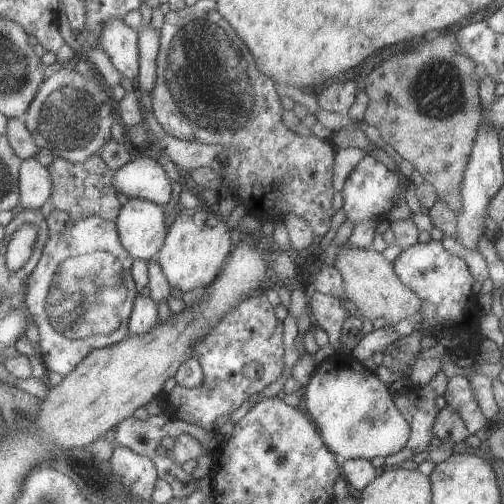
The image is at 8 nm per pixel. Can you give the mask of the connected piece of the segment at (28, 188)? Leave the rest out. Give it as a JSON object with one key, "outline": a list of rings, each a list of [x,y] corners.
{"outline":[[[37,157],[26,159],[21,168],[22,206],[38,209],[53,198],[55,184],[52,171]]]}

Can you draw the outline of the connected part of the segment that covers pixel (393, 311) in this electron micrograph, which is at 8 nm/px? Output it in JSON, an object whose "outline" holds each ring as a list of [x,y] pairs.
{"outline":[[[346,242],[342,248],[337,249],[333,265],[343,276],[345,298],[356,304],[364,318],[372,321],[384,317],[387,324],[395,325],[403,318],[408,318],[421,310],[420,297],[400,280],[392,262],[388,261],[381,252],[371,247],[366,249],[350,247]]]}

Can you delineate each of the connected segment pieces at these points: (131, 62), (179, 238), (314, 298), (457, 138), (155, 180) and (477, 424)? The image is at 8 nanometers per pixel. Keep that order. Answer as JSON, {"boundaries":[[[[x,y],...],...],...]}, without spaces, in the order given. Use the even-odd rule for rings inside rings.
{"boundaries":[[[[113,18],[102,25],[99,34],[99,48],[110,59],[116,70],[126,78],[136,82],[139,73],[139,46],[136,30],[126,25],[122,19]]],[[[181,208],[173,223],[168,226],[165,243],[158,257],[170,286],[193,295],[204,292],[210,286],[232,250],[231,230],[227,224],[218,220],[216,226],[200,226],[192,219],[197,211],[196,208]]],[[[309,283],[305,287],[308,287],[308,296],[310,296],[309,306],[312,312],[312,321],[316,326],[324,329],[329,336],[329,343],[338,350],[342,324],[350,315],[348,309],[342,305],[343,299],[318,291],[314,292]]],[[[453,29],[427,36],[427,40],[412,52],[397,53],[360,82],[369,97],[365,121],[378,129],[386,144],[415,166],[425,180],[434,186],[439,200],[445,202],[456,215],[462,211],[462,181],[475,136],[483,121],[484,108],[479,97],[480,80],[474,73],[475,65],[464,54]]],[[[135,154],[122,168],[113,171],[120,192],[128,198],[143,198],[165,206],[172,194],[172,179],[154,158]]],[[[456,375],[449,378],[442,403],[449,405],[465,422],[470,435],[474,435],[487,424],[478,401],[476,400],[471,382],[466,376]]]]}

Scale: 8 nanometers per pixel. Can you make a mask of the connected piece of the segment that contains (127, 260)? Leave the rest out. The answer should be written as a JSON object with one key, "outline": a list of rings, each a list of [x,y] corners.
{"outline":[[[55,209],[49,216],[51,237],[39,267],[28,280],[27,302],[40,328],[41,359],[48,371],[68,377],[94,349],[112,346],[129,337],[129,318],[139,290],[133,279],[134,258],[121,243],[115,221],[92,215],[76,220],[69,212]]]}

